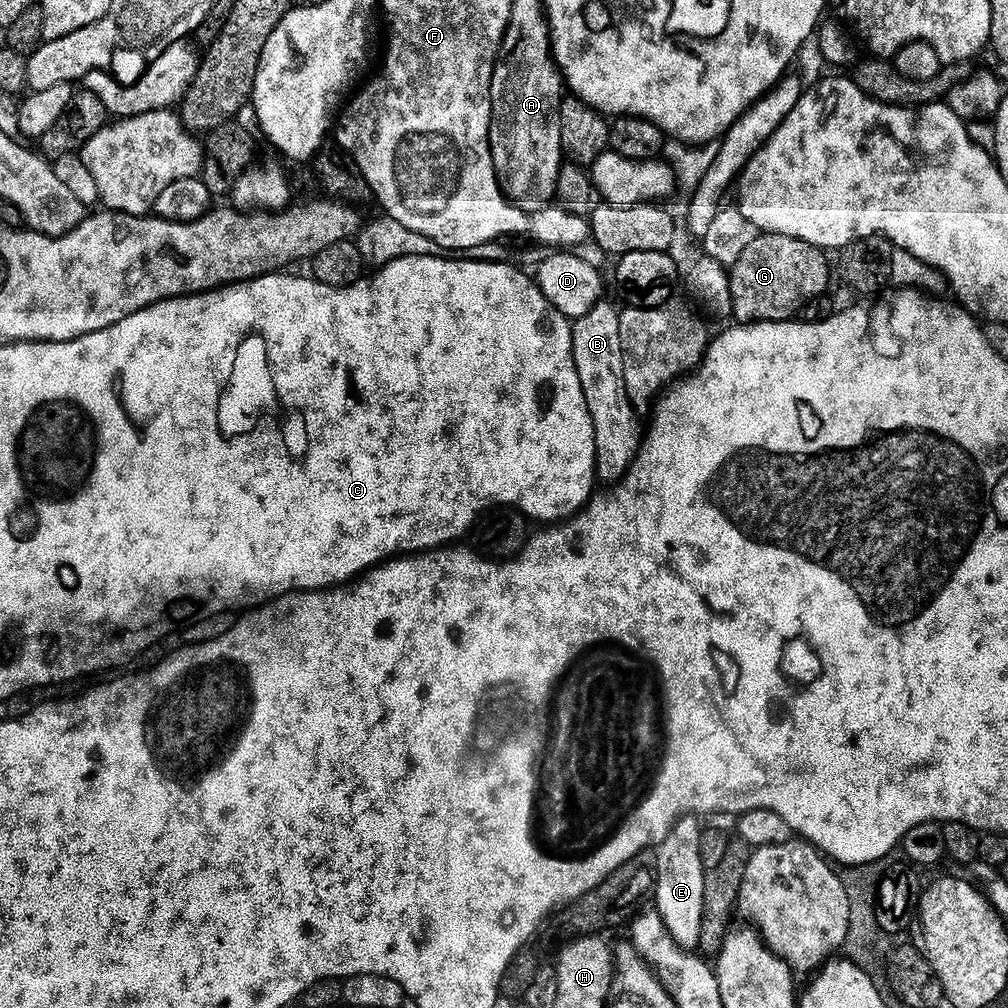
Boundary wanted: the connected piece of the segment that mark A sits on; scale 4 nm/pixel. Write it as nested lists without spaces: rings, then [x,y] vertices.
[[[513,18],[493,72],[492,125],[488,135],[496,174],[513,197],[531,192],[551,197],[555,193],[556,184],[562,179],[560,160],[565,159],[560,129],[560,104],[565,95],[566,85],[552,54],[552,32],[547,19]]]

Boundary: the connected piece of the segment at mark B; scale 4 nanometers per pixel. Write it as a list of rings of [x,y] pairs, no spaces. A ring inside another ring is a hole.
[[[602,298],[582,319],[572,325],[574,366],[582,382],[582,394],[586,394],[590,418],[594,422],[596,470],[601,481],[623,481],[629,475],[642,446],[642,428],[640,432],[640,424],[636,421],[638,412],[624,385],[620,314],[619,307],[615,308],[608,298]]]

